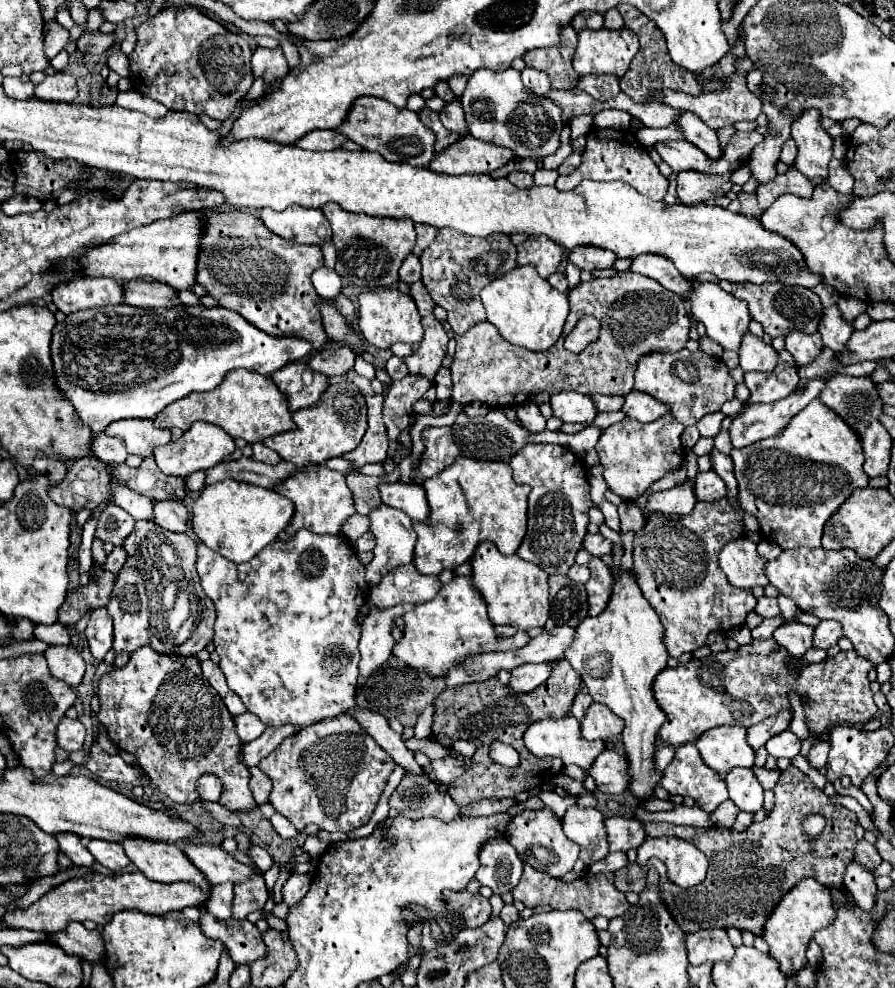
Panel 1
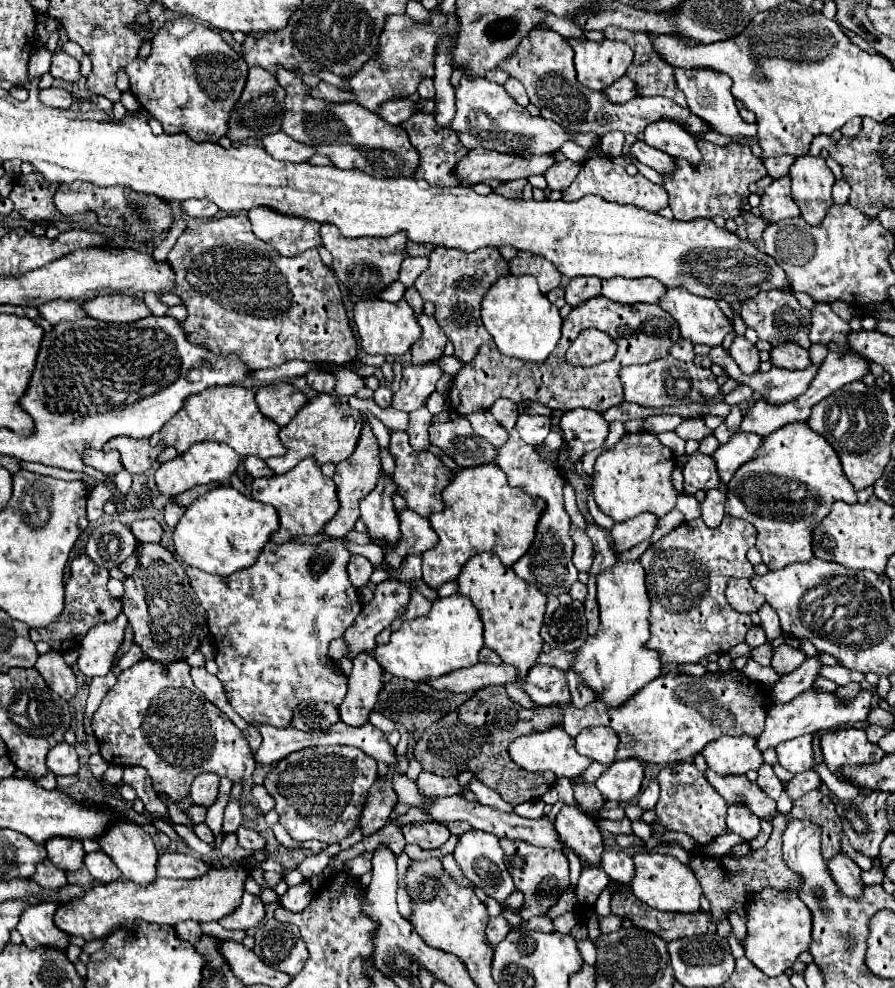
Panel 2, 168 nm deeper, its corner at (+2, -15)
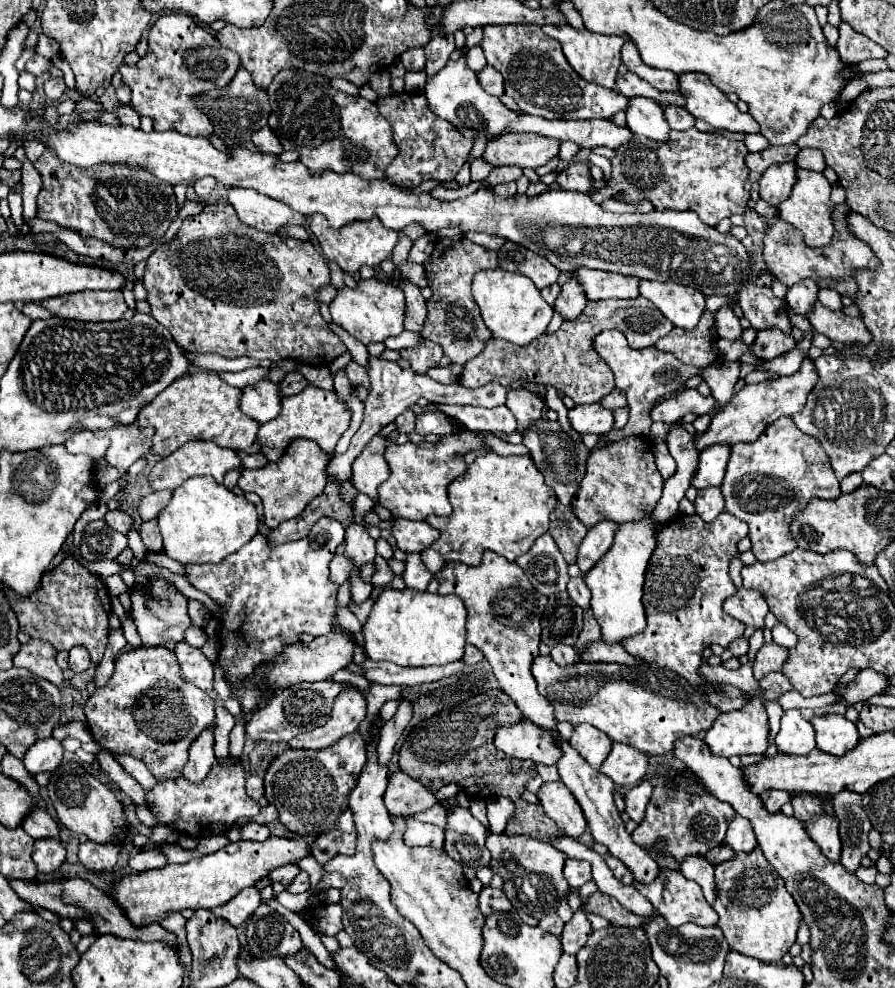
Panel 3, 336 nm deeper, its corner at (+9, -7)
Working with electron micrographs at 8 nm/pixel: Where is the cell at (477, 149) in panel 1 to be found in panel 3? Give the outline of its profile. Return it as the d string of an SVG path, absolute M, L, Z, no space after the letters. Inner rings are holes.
M505 133L495 141L487 143L483 159L491 165L517 165L539 167L559 155L559 141L537 133Z

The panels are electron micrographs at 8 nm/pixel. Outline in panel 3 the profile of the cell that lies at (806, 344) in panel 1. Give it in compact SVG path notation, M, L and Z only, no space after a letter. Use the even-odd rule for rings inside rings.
M763 329L757 331L757 339L751 347L751 353L763 361L775 359L795 347L795 339L791 335L785 335L779 329Z

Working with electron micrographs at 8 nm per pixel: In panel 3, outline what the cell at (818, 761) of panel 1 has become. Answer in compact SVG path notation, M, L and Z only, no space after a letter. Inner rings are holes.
M765 791L761 799L767 813L779 813L781 807L791 799L791 795L787 795L785 791Z

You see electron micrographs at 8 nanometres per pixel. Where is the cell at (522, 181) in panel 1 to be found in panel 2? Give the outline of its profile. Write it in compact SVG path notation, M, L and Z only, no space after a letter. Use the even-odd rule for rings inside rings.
M518 179L518 181L506 181L506 183L502 183L498 189L494 189L496 193L500 193L500 195L504 195L506 199L520 199L522 197L522 189L524 189L524 185L526 185L528 181L526 179Z

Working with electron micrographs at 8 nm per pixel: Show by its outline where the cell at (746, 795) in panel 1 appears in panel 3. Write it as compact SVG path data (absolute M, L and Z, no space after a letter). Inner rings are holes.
M737 815L729 823L729 829L727 829L727 835L725 835L725 845L729 845L735 853L755 851L757 839L755 839L755 833L751 831L751 823L747 823L747 819Z

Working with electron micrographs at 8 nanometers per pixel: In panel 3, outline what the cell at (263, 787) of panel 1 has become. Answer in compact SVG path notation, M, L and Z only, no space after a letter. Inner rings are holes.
M249 775L247 777L247 793L253 797L253 799L261 799L263 797L263 779L257 777L257 775Z

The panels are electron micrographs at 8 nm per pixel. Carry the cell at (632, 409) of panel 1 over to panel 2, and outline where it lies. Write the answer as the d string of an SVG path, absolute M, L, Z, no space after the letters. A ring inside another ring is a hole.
M650 415L644 419L644 431L648 433L662 433L662 431L674 431L684 417L680 415Z

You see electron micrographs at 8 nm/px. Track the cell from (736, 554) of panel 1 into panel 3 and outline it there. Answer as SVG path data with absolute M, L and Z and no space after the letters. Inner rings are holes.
M741 587L731 599L727 599L727 603L723 603L723 611L755 629L765 629L765 615L769 613L763 595L747 587Z

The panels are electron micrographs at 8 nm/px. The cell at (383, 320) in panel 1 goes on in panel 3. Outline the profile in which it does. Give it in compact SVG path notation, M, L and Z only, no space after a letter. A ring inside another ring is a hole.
M361 279L355 289L343 287L337 291L337 297L329 303L333 321L347 329L355 339L363 345L385 341L387 337L399 335L403 331L403 317L405 317L405 299L403 291L387 281L379 279Z

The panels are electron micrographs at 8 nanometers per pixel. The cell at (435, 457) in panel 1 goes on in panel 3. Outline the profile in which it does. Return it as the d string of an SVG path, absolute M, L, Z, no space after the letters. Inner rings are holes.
M411 409L409 411L403 411L403 415L399 415L395 419L395 423L397 423L399 433L409 433L409 431L415 429L415 413Z

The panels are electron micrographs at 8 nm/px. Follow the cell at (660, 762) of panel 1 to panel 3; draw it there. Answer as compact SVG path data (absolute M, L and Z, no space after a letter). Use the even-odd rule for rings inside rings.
M643 781L641 785L633 787L627 795L625 795L625 811L627 815L631 817L631 821L635 823L641 823L643 817L645 817L645 807L651 799L651 791L653 791L653 785L651 781Z

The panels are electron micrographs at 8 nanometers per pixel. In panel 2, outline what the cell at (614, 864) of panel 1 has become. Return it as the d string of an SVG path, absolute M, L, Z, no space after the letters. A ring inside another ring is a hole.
M592 867L592 869L582 869L582 875L576 885L576 897L584 905L594 905L602 889L608 885L610 877L602 867Z

